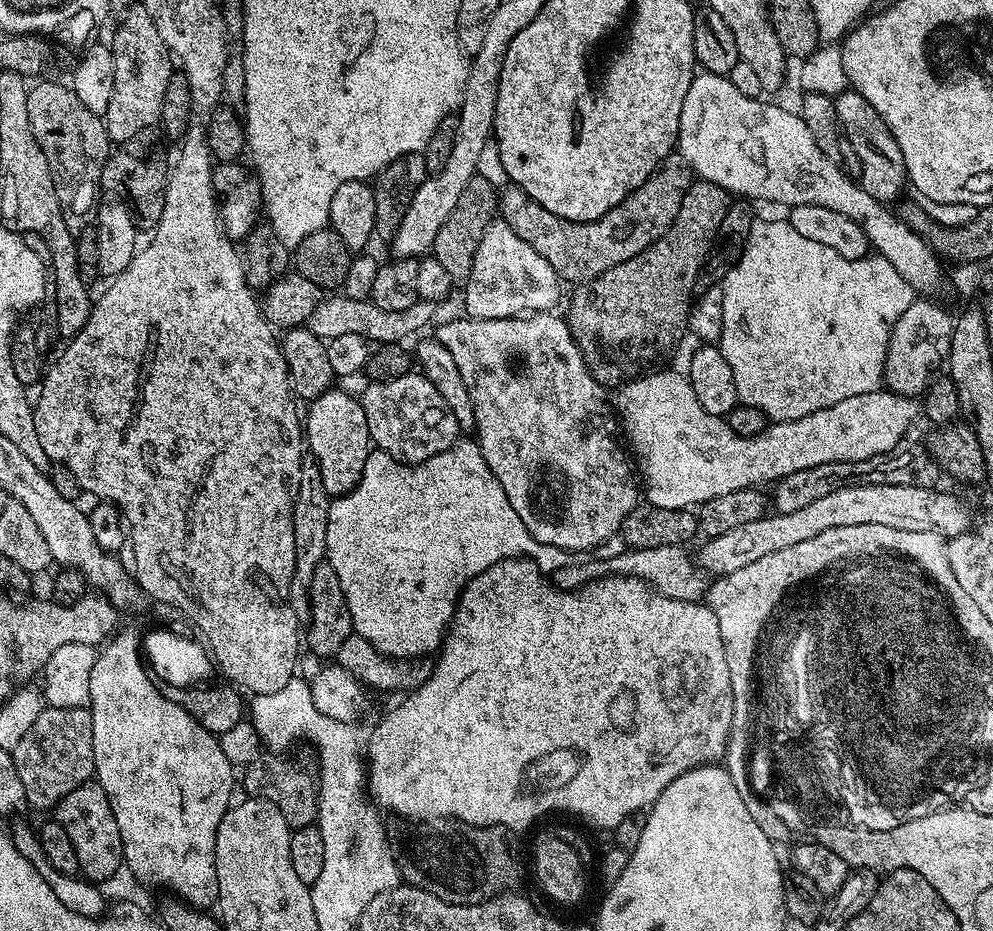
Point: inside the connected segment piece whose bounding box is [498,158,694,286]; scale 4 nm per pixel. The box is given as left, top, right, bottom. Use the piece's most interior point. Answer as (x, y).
(579, 252)

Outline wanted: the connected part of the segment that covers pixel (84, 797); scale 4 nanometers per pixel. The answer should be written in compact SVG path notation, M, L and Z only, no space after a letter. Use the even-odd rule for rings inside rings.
M89 782L70 790L70 794L66 794L56 803L54 819L60 823L62 830L66 830L70 843L74 845L74 854L78 854L78 866L85 880L108 880L122 868L122 834L118 830L118 822L114 818L108 795L100 784Z

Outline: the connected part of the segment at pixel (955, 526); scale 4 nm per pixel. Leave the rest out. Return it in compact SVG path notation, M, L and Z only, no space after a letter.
M852 486L834 490L826 498L818 498L811 506L803 510L794 510L794 514L765 514L754 522L743 526L734 526L734 530L721 536L705 539L700 548L698 564L705 573L713 577L734 574L774 550L786 550L797 542L806 542L818 538L826 530L838 526L890 526L894 530L910 530L918 534L938 534L945 538L961 536L969 531L968 508L956 496L940 492L939 487L919 488L918 486Z

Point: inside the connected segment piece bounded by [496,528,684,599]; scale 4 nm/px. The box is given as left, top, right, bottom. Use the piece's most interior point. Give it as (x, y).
(600, 553)

